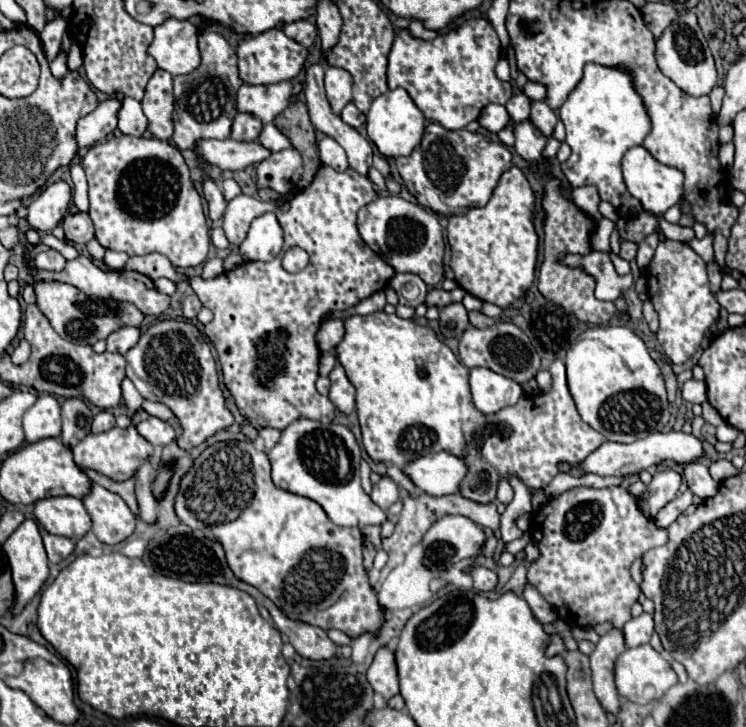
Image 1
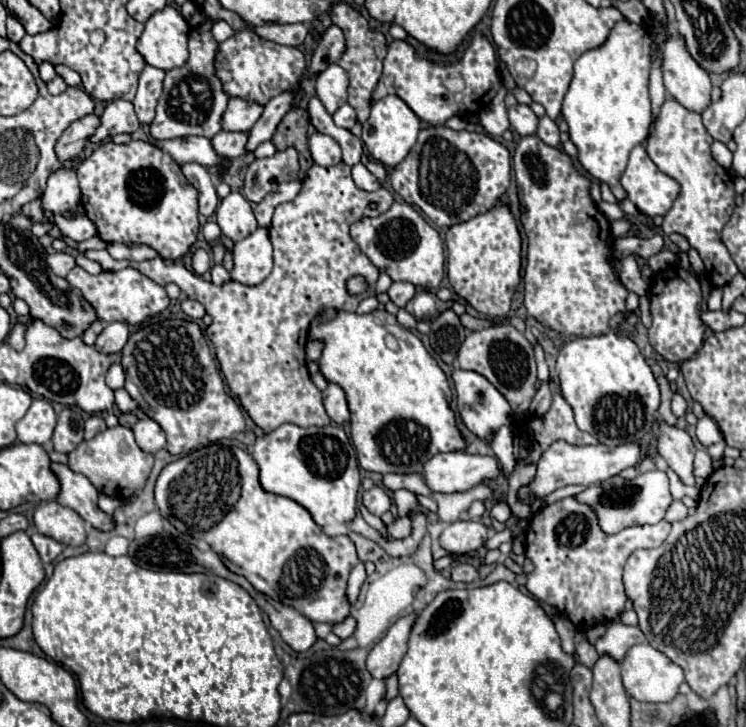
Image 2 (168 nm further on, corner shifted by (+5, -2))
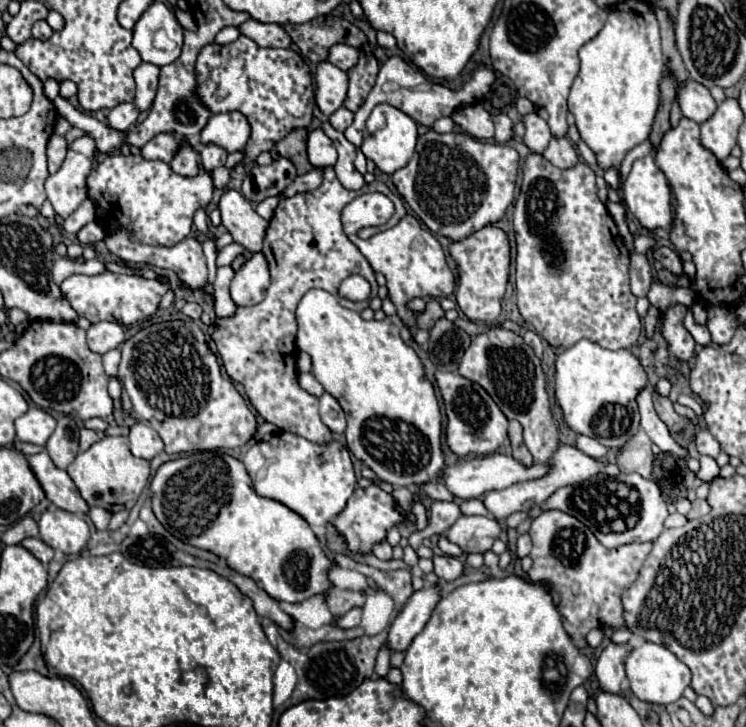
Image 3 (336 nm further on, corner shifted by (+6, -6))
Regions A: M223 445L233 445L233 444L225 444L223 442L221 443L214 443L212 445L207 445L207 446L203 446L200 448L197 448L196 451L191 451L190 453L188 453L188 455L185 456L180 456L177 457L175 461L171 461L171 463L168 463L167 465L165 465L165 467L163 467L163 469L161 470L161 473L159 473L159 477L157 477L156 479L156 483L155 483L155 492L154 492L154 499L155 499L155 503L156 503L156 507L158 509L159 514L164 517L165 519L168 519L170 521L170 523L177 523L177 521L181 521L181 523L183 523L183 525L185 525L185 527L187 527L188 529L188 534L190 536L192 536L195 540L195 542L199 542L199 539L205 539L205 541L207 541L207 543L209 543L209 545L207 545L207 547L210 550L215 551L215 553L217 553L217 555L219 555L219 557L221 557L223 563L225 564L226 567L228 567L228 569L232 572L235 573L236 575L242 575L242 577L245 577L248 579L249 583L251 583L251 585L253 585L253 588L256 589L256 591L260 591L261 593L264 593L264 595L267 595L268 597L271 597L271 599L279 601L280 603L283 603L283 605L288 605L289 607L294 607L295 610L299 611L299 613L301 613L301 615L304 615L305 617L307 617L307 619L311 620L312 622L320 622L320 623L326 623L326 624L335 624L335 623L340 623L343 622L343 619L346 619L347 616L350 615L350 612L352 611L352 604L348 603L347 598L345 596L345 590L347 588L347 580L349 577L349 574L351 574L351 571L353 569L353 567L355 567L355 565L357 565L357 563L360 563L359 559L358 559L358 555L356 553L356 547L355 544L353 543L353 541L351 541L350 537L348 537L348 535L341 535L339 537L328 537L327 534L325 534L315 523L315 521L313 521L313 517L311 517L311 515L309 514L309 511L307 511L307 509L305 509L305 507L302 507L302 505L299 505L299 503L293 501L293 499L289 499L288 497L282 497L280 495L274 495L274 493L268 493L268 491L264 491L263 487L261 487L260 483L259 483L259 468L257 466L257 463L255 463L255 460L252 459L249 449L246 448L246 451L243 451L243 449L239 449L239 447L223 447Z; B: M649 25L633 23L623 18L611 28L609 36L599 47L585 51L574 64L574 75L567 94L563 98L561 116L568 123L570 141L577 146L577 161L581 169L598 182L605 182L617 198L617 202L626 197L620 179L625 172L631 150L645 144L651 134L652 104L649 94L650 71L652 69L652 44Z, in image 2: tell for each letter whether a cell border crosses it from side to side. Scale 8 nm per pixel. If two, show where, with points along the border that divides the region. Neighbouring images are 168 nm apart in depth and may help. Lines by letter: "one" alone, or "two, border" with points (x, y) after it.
A: one
B: one

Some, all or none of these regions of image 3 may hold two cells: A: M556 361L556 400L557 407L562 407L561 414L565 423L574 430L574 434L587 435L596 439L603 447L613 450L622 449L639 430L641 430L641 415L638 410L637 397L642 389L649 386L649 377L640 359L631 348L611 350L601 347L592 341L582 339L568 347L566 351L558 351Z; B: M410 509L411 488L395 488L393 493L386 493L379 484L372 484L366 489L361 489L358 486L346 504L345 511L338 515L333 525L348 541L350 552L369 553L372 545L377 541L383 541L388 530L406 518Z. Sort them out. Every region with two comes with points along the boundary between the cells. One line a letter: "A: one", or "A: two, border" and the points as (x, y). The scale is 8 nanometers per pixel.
A: one
B: one

